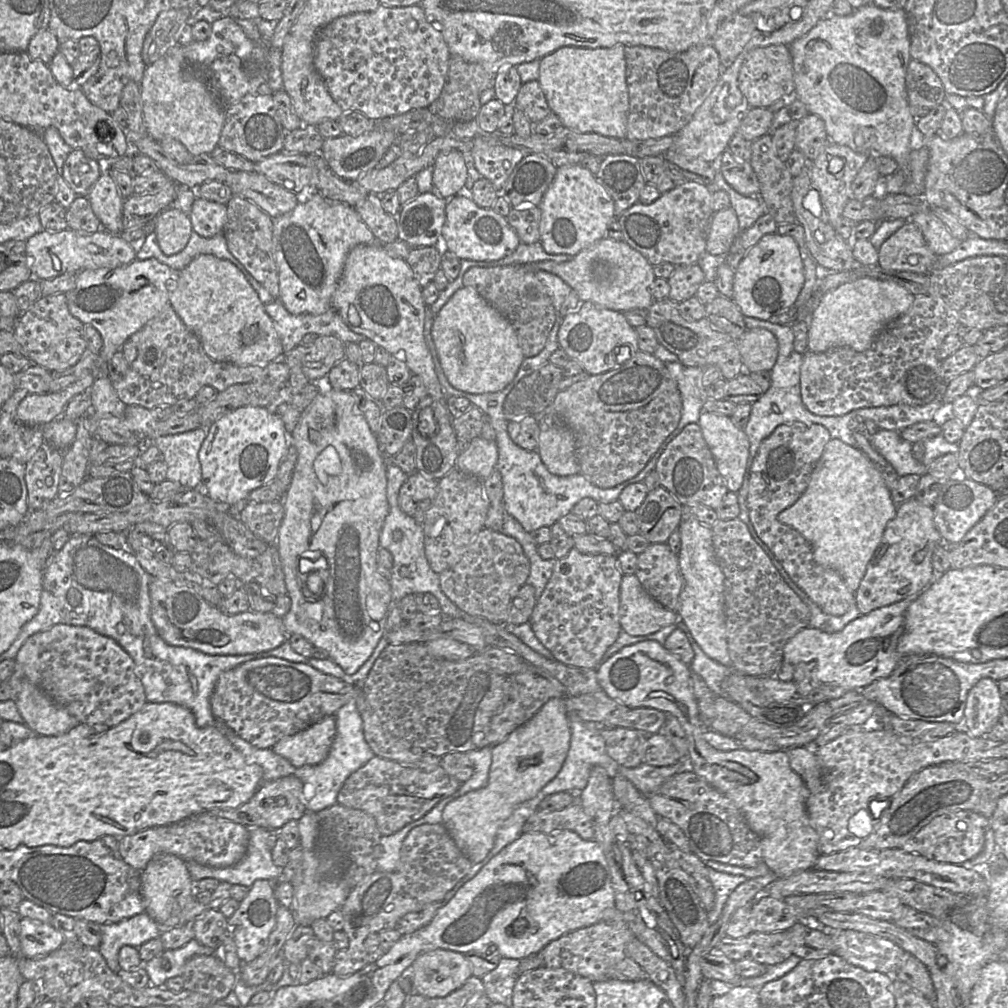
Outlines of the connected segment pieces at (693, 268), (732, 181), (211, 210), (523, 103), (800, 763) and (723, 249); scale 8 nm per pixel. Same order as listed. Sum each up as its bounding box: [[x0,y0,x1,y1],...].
[[668,263,705,303],[720,149,759,197],[189,196,227,238],[514,80,552,123],[786,747,822,793],[706,208,740,256]]

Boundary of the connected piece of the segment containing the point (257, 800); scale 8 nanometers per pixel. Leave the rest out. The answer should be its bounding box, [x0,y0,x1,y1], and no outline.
[204,776,307,830]

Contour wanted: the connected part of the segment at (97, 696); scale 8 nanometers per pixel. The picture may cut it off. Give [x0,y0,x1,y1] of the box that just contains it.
[7,624,147,726]

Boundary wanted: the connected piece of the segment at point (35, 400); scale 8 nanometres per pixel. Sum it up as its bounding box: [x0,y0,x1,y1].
[16,374,95,426]

